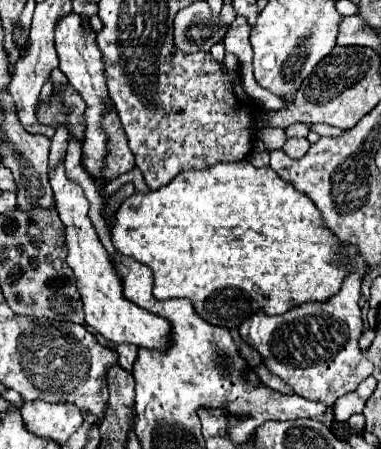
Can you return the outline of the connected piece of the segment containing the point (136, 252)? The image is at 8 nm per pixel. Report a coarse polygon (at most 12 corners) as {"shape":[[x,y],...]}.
{"shape":[[248,160],[136,192],[112,244],[214,326],[348,274],[314,202]]}

